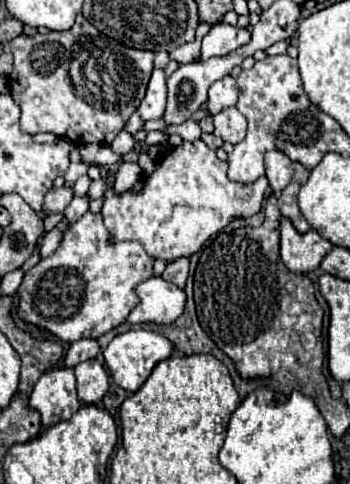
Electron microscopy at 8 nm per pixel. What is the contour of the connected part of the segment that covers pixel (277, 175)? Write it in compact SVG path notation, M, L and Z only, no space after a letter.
M272 150L272 152L266 152L266 158L264 158L264 164L266 164L266 178L270 182L270 188L278 194L282 192L288 182L292 180L292 160L280 152L280 150Z

